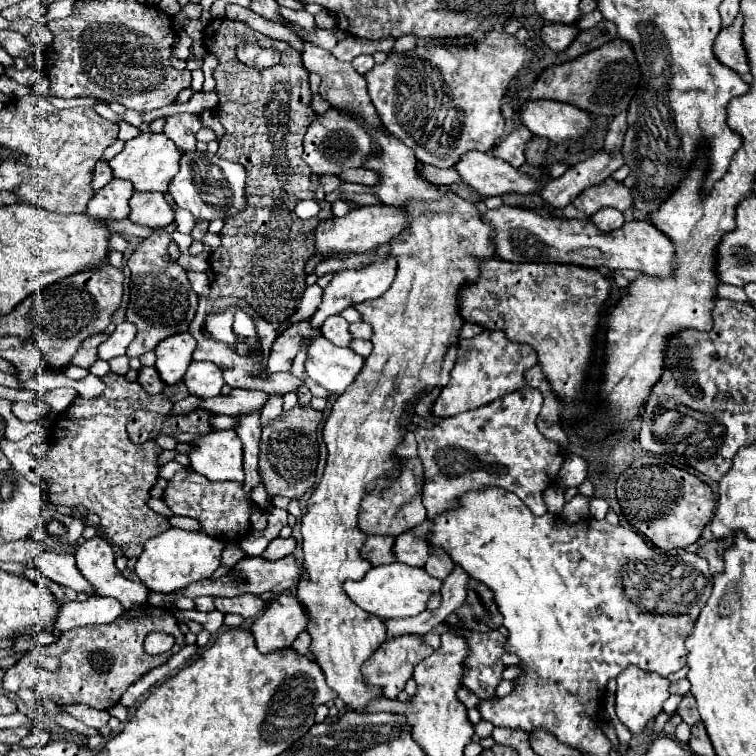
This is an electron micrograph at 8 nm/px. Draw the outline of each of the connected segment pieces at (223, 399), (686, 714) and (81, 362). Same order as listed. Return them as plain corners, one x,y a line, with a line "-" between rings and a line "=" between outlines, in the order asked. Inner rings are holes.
231,390
227,396
215,396
215,398
207,398
203,400
201,408
213,412
213,414
229,414
229,416
237,416
237,414
253,414
257,410
261,410
267,400
271,398
271,394
267,392
259,392
259,390
=
687,692
677,708
677,714
681,716
683,722
687,722
689,726
695,726
701,722
699,718
699,712
697,712
697,706
695,706
695,696
691,696
691,692
=
95,334
95,336
87,338
87,342
83,342
79,354
75,354
75,358
71,362
75,366
89,368
97,360
97,348
99,348
99,344
103,344
105,340
107,340
107,334

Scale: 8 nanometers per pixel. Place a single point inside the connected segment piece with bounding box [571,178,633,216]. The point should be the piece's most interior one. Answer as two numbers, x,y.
609,192

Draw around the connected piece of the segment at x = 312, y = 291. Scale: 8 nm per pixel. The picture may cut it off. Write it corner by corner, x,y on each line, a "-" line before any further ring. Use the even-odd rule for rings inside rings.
319,284
307,286
307,290
303,292
303,298
301,298
301,304
299,304
297,312
291,316
291,322
309,318
309,314
313,314
321,306
321,300
323,300
323,288
319,288

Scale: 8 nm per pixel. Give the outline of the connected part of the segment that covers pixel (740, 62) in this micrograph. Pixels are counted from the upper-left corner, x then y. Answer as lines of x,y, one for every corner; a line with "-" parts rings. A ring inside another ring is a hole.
737,14
731,26
721,28
715,40
715,56
725,66
737,70
739,74
751,72
747,50
743,44
743,14

